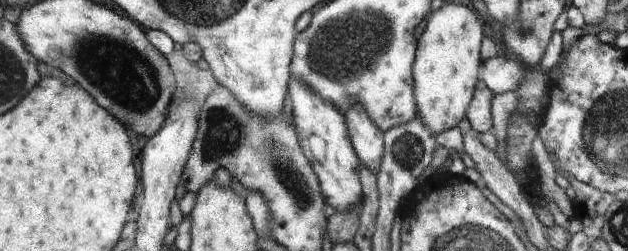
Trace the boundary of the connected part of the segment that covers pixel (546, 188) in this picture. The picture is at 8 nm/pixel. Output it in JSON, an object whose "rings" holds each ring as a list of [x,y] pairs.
{"rings":[[[540,136],[537,137],[537,149],[533,149],[533,156],[537,157],[537,164],[541,165],[541,181],[537,182],[544,199],[548,198],[550,201],[555,202],[562,213],[568,219],[571,219],[573,205],[567,196],[565,189],[557,185],[555,181],[556,168],[554,167]]]}

